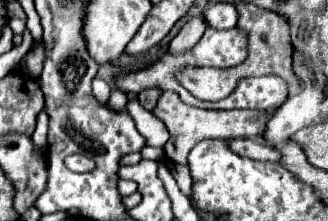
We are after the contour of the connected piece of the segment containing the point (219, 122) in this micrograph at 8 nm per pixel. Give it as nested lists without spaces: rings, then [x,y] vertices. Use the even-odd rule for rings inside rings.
[[[165,91],[161,95],[161,101],[157,101],[157,109],[153,109],[153,115],[161,119],[171,137],[167,145],[163,147],[165,157],[171,161],[177,161],[181,165],[187,165],[187,155],[197,145],[201,139],[211,139],[211,137],[223,137],[223,139],[259,139],[265,129],[267,121],[273,117],[277,109],[267,109],[267,111],[251,111],[251,109],[233,109],[233,111],[207,111],[207,109],[197,109],[197,107],[187,107],[175,91]]]

